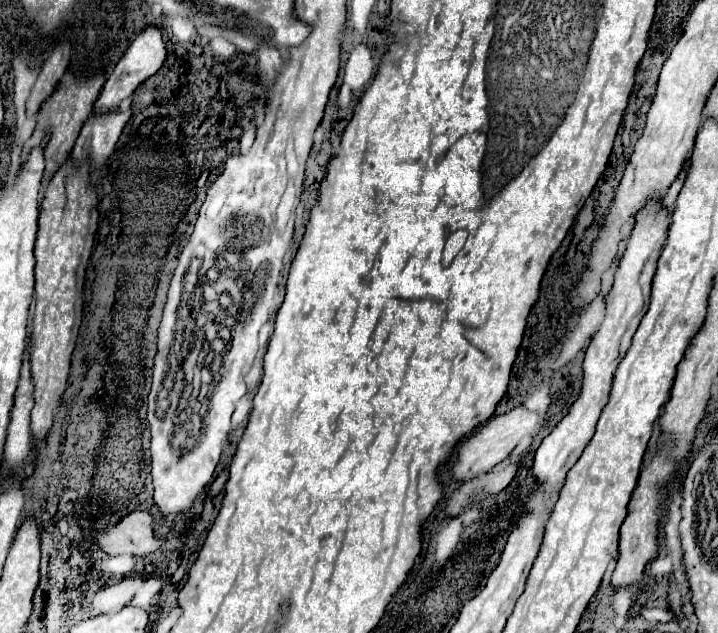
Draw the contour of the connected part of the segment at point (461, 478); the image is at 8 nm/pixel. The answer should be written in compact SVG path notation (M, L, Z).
M515 408L503 416L495 416L491 418L485 426L481 426L479 430L475 430L457 450L457 458L449 470L451 478L455 482L465 482L465 480L473 480L485 472L489 472L493 466L497 466L499 462L503 462L509 454L512 453L513 448L517 447L519 442L522 444L529 436L535 436L537 430L543 426L545 418L541 418L537 412L529 412L525 408Z

